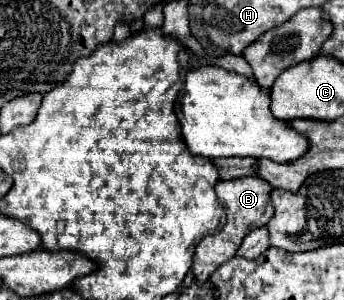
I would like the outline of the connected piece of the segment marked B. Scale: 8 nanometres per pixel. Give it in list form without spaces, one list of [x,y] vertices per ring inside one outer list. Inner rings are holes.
[[[257,175],[239,177],[239,179],[231,179],[231,181],[217,181],[215,193],[217,193],[221,207],[227,213],[227,223],[219,233],[203,237],[203,241],[197,245],[195,257],[193,257],[193,267],[191,267],[197,283],[205,283],[207,277],[211,277],[211,273],[219,265],[223,265],[225,261],[235,257],[237,247],[241,245],[243,237],[249,231],[253,231],[257,227],[265,227],[269,223],[269,219],[273,217],[273,207],[269,203],[269,191],[271,191],[271,187]]]

